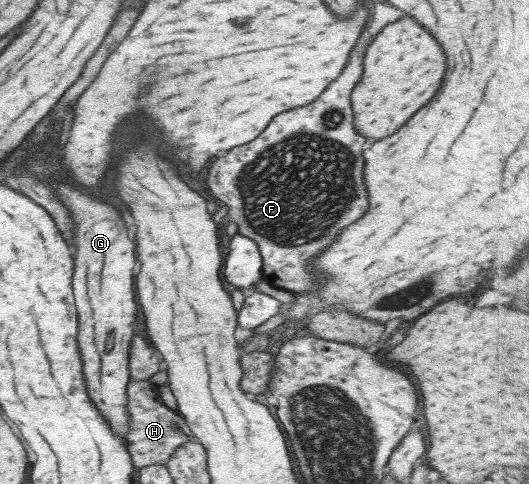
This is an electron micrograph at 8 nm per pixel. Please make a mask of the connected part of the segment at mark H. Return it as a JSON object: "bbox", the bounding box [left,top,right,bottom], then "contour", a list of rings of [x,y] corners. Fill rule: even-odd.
{"bbox":[124,380,196,467],"contour":[[[129,380],[128,384],[126,384],[126,397],[126,414],[129,415],[129,426],[127,433],[124,435],[124,440],[134,467],[165,465],[169,460],[170,454],[173,454],[180,445],[184,445],[190,441],[196,442],[193,433],[189,430],[186,423],[184,423],[184,418],[163,405],[156,387],[150,386],[148,380]]]}

